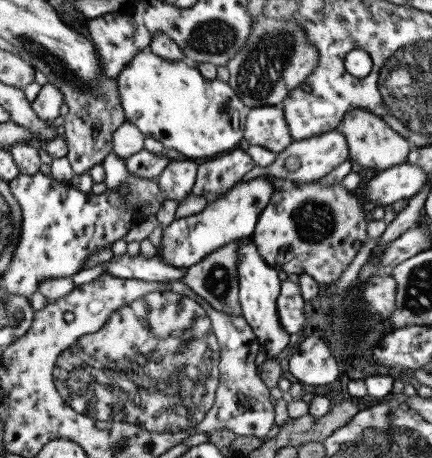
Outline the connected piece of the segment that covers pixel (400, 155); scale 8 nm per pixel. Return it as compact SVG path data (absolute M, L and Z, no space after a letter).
M353 108L347 111L337 129L346 136L349 157L358 169L367 167L382 171L407 162L412 148L409 141L396 133L383 118L369 109Z

